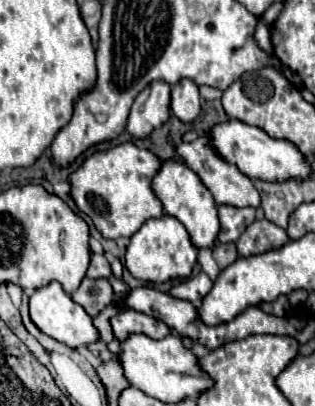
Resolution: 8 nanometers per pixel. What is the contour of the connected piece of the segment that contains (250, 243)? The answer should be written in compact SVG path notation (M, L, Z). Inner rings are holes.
M259 217L237 239L237 251L241 257L251 257L253 253L265 253L265 249L275 249L285 241L289 241L285 229Z

